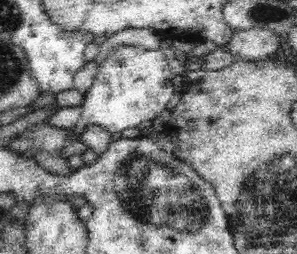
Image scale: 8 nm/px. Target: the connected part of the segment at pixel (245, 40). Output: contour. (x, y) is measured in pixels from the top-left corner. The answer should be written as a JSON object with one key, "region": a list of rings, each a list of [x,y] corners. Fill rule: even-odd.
{"region":[[[254,29],[232,34],[222,47],[234,61],[256,62],[275,55],[279,49],[279,37],[271,30]]]}

